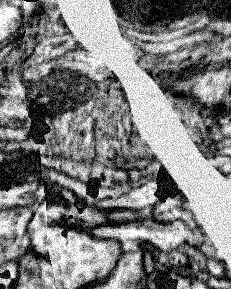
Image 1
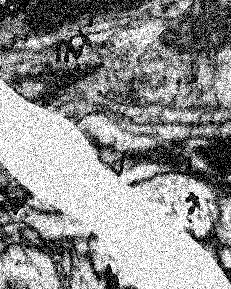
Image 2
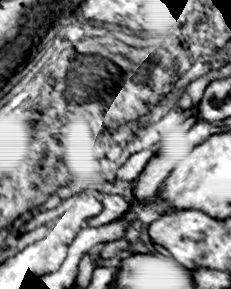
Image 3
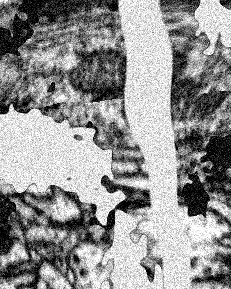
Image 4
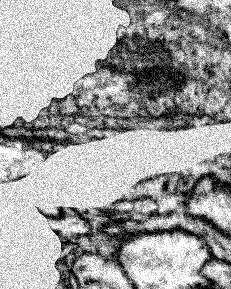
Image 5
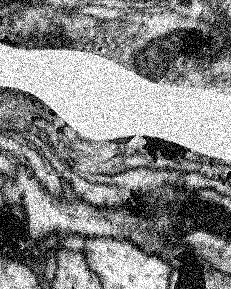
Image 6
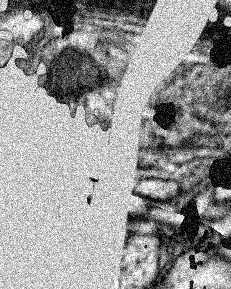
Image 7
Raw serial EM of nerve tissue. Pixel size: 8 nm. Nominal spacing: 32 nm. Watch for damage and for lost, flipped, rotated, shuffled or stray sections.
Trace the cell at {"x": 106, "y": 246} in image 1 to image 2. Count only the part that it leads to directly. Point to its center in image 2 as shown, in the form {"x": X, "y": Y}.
{"x": 182, "y": 207}

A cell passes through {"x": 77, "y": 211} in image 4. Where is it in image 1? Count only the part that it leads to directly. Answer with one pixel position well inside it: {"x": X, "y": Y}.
{"x": 170, "y": 207}

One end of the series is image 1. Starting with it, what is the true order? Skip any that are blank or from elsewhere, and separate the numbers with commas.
1, 2, 6, 7, 3, 5, 4

